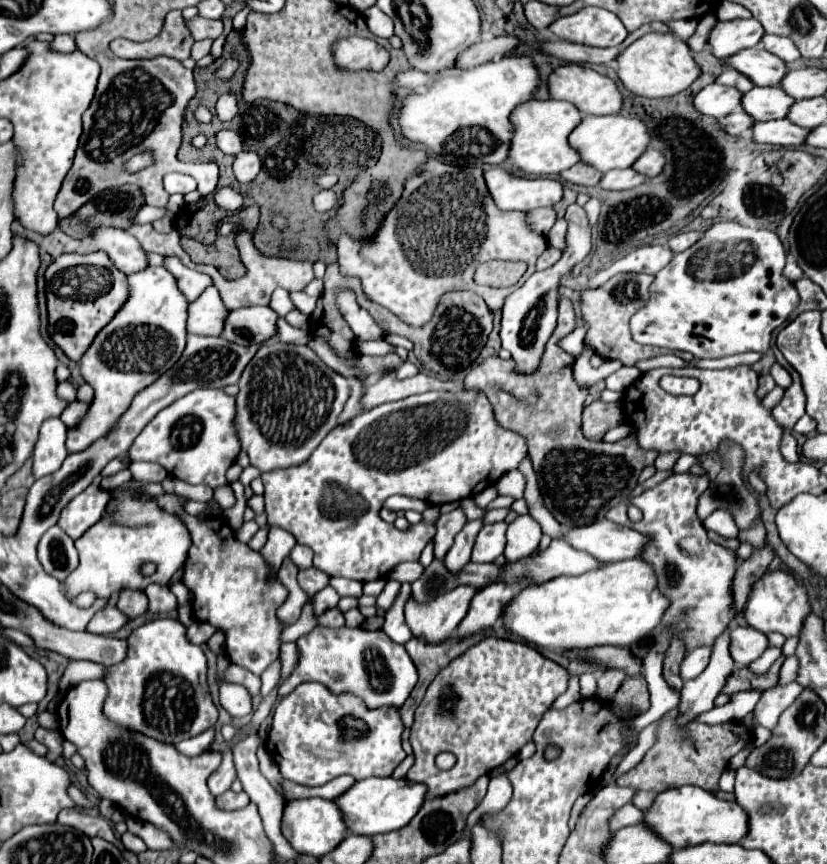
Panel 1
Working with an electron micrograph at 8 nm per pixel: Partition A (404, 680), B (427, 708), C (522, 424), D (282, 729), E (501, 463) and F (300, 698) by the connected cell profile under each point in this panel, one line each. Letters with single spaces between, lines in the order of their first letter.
A
B
C
D F
E

